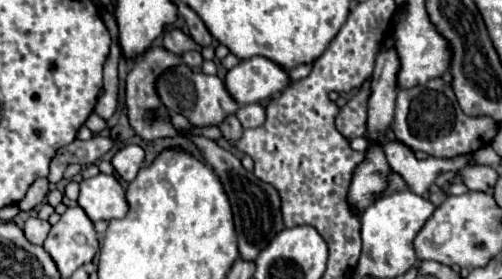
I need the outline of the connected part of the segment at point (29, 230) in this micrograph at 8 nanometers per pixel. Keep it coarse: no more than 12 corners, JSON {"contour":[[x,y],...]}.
{"contour":[[38,217],[24,223],[24,235],[30,243],[42,245],[50,223]]}

